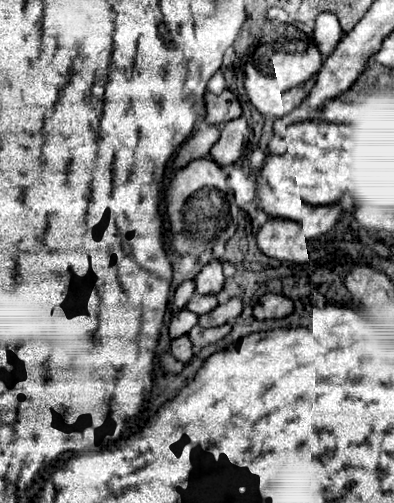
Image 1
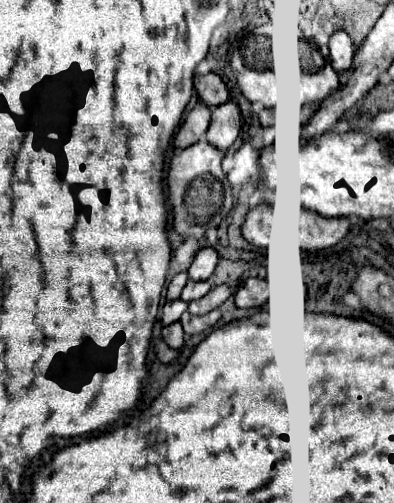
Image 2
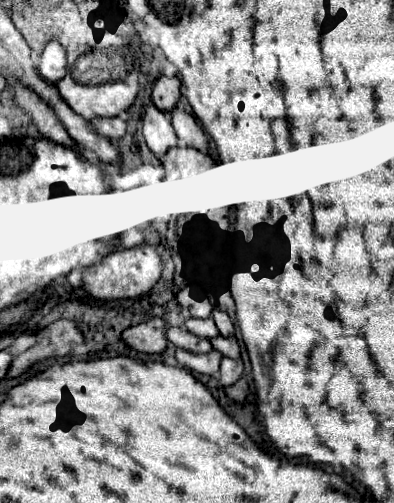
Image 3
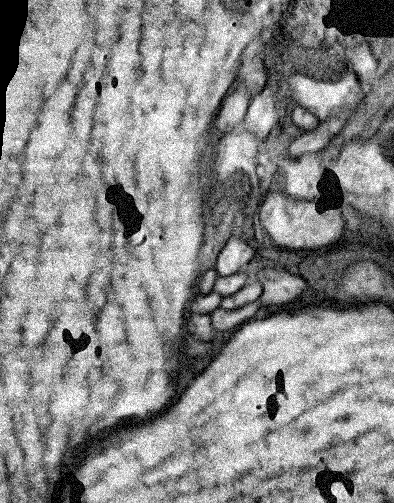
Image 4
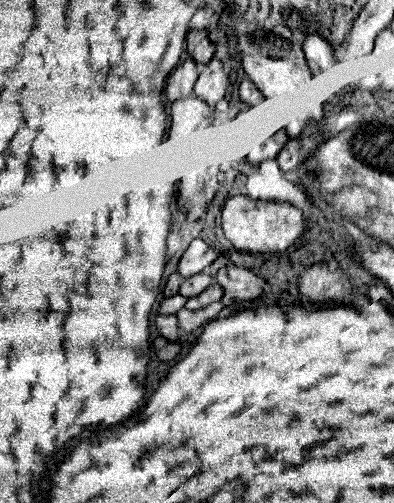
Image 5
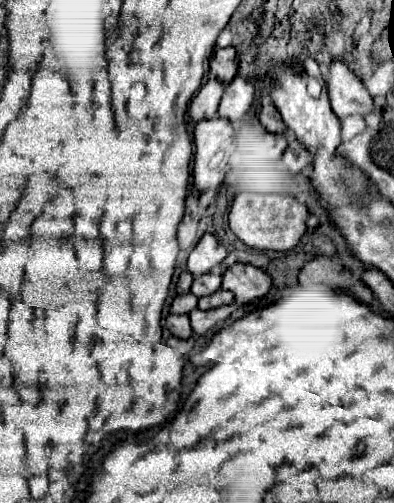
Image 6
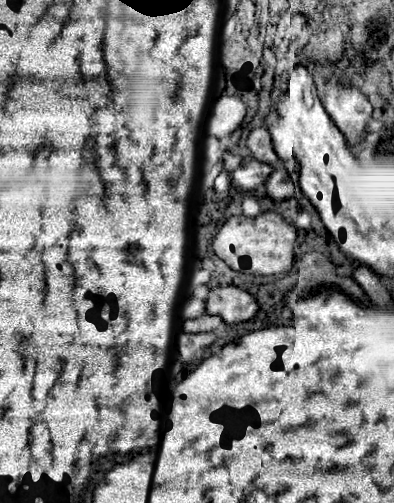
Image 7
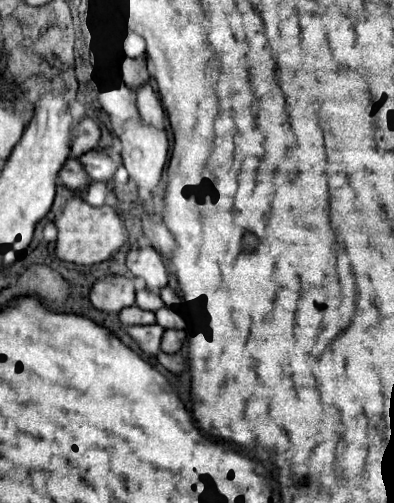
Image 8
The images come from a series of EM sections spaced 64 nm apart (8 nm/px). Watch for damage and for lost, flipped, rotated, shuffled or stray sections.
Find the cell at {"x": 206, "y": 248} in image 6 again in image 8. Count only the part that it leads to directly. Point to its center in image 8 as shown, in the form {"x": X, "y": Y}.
{"x": 143, "y": 262}

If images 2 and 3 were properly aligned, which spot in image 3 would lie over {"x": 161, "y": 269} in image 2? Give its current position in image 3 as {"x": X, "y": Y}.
{"x": 243, "y": 305}

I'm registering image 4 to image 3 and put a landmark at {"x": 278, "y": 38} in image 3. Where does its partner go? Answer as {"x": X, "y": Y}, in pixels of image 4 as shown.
{"x": 138, "y": 23}

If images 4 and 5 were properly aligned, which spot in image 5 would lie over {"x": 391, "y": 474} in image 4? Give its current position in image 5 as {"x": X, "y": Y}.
{"x": 376, "y": 457}

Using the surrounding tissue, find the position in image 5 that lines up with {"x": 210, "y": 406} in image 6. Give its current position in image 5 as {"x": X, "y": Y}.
{"x": 178, "y": 401}

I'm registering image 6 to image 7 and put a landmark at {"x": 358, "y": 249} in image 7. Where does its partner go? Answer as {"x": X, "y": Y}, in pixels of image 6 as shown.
{"x": 360, "y": 248}

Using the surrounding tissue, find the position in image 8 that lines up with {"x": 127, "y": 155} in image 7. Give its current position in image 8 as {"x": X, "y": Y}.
{"x": 255, "y": 144}

